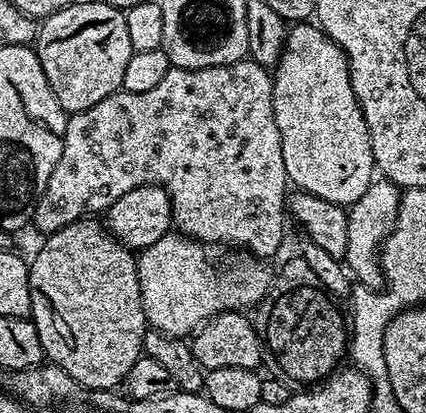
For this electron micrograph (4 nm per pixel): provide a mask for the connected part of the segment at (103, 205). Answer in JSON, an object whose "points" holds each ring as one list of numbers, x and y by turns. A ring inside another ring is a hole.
{"points":[[253,60,235,62,214,68,201,70,171,69,166,77,150,92,130,92,119,89,115,94,106,96,106,100,98,100,94,108,86,108,82,112,71,115,66,124,62,156,58,156,58,164,54,172,50,172,50,180,46,180,46,188,40,193,36,207,32,213,31,225,41,230,41,235,47,236,66,228,66,224,76,222,85,216,96,216,107,211,119,198,126,196,139,186,161,186,172,199,172,220,179,233,195,238,197,242,213,244,212,242,229,242,232,246,245,246,249,255,261,260,268,260,271,254,280,250,284,242,284,218,286,222,286,195,290,190,286,164,282,160,282,136,278,136,278,124,274,120,274,100,272,99,273,75,265,67]]}

